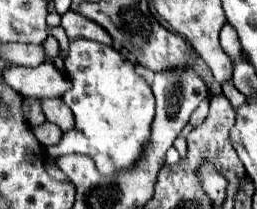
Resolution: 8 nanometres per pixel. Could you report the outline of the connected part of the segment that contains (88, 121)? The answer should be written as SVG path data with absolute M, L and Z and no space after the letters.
M85 38L69 42L65 72L73 86L63 94L63 100L75 114L75 126L63 134L59 144L44 147L47 157L89 156L95 162L97 172L107 178L131 170L151 142L151 122L155 118L155 96L151 86L117 50Z

